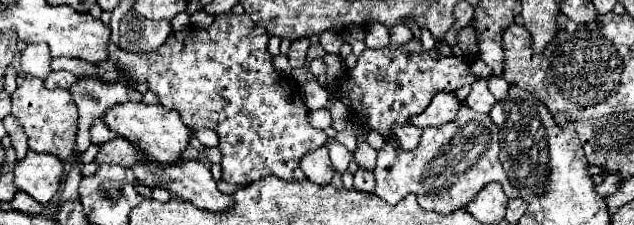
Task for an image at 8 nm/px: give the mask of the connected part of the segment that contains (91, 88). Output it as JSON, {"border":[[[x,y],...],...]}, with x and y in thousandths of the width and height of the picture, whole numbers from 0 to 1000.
{"border":[[[123,351],[110,413],[117,458],[123,467],[123,600],[120,600],[120,680],[129,689],[142,653],[142,547],[148,520],[161,520],[161,502],[186,458],[224,453],[226,422],[215,396],[202,396],[192,369],[167,369],[155,351]]]}

